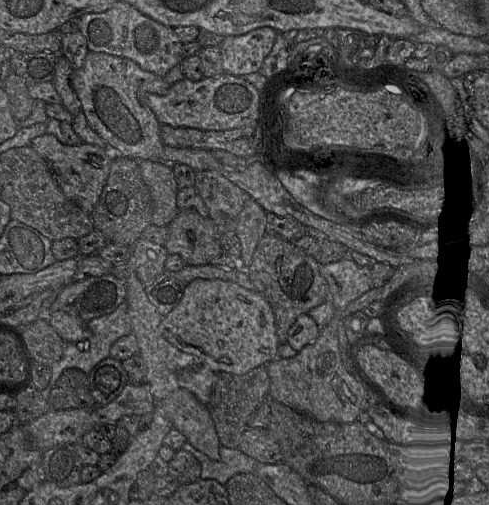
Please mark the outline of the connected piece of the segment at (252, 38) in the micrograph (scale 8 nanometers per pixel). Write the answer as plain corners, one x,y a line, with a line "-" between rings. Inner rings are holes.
269,26
259,27
243,35
228,35
220,44
225,73
244,77
260,70
271,52
278,32

